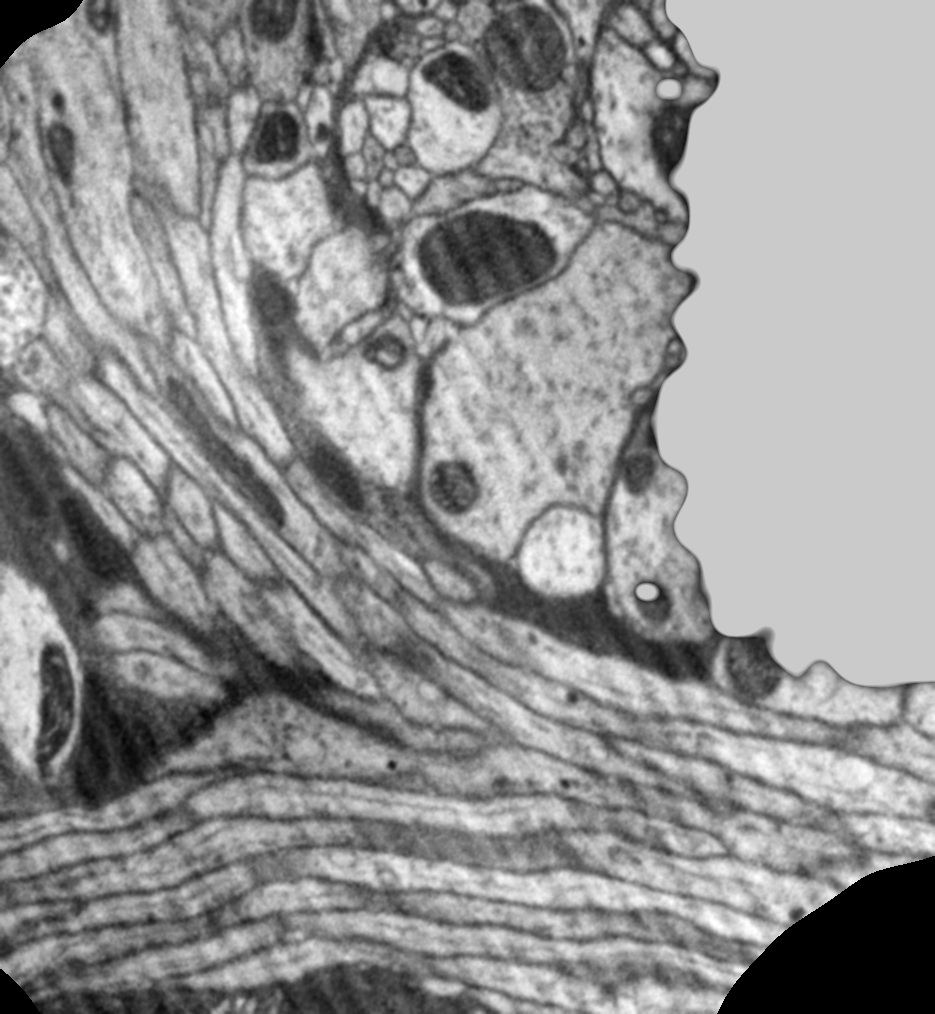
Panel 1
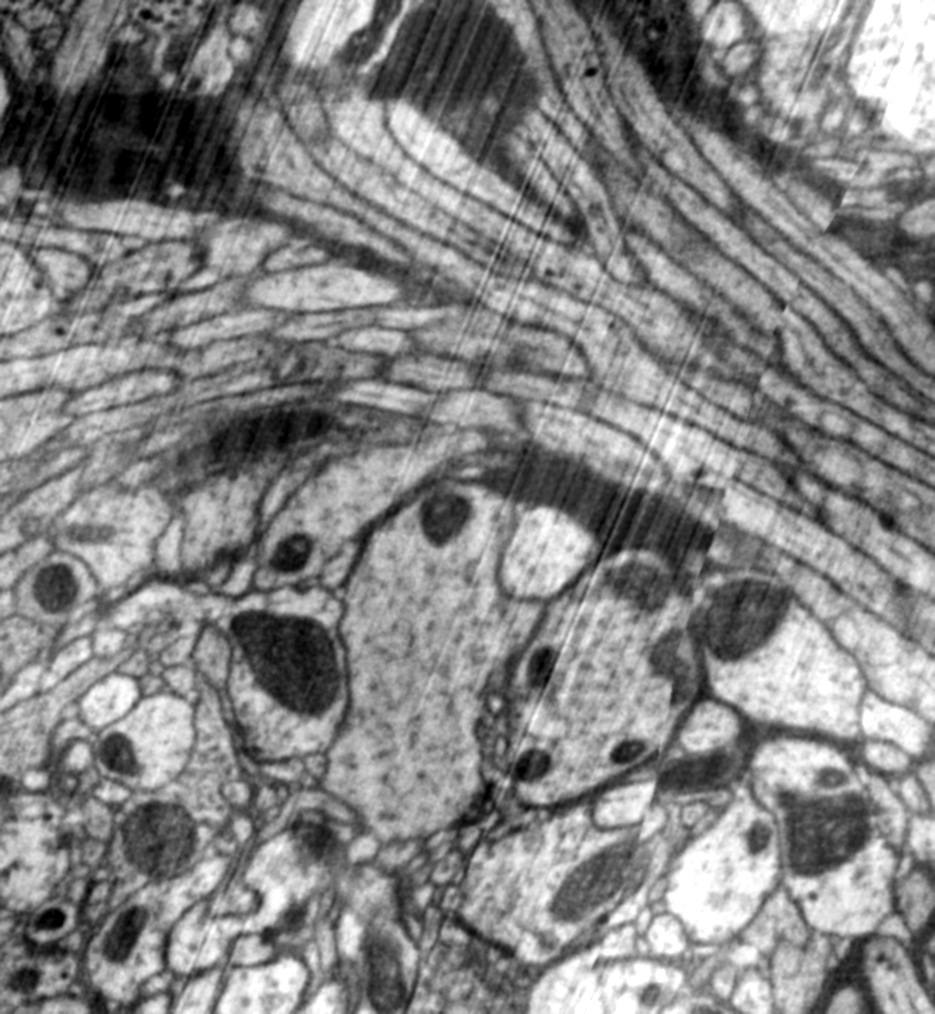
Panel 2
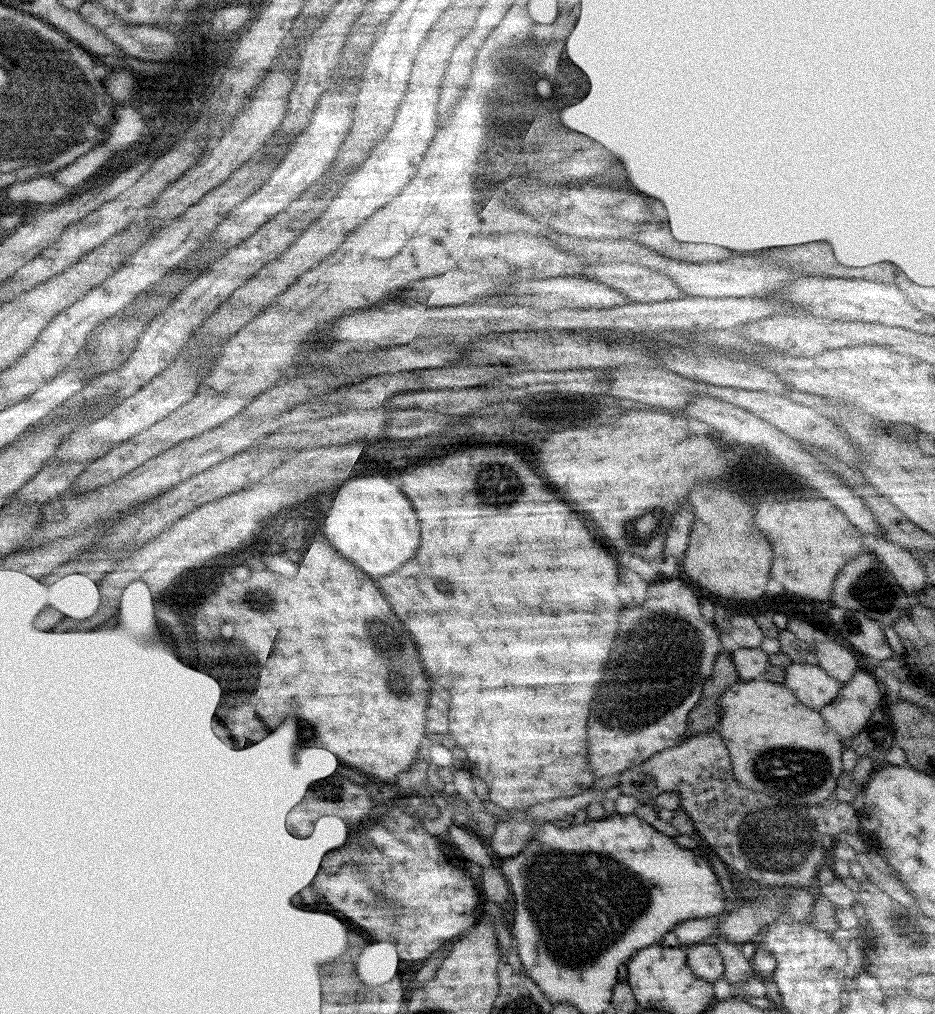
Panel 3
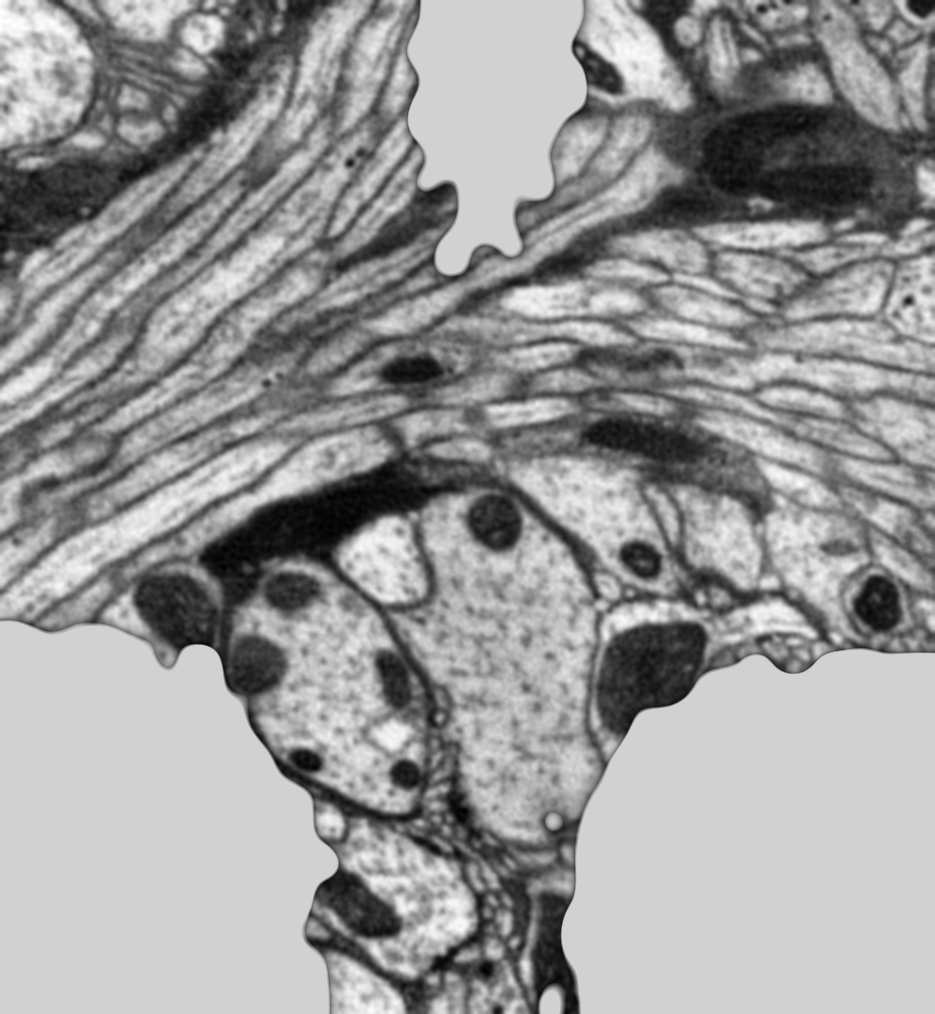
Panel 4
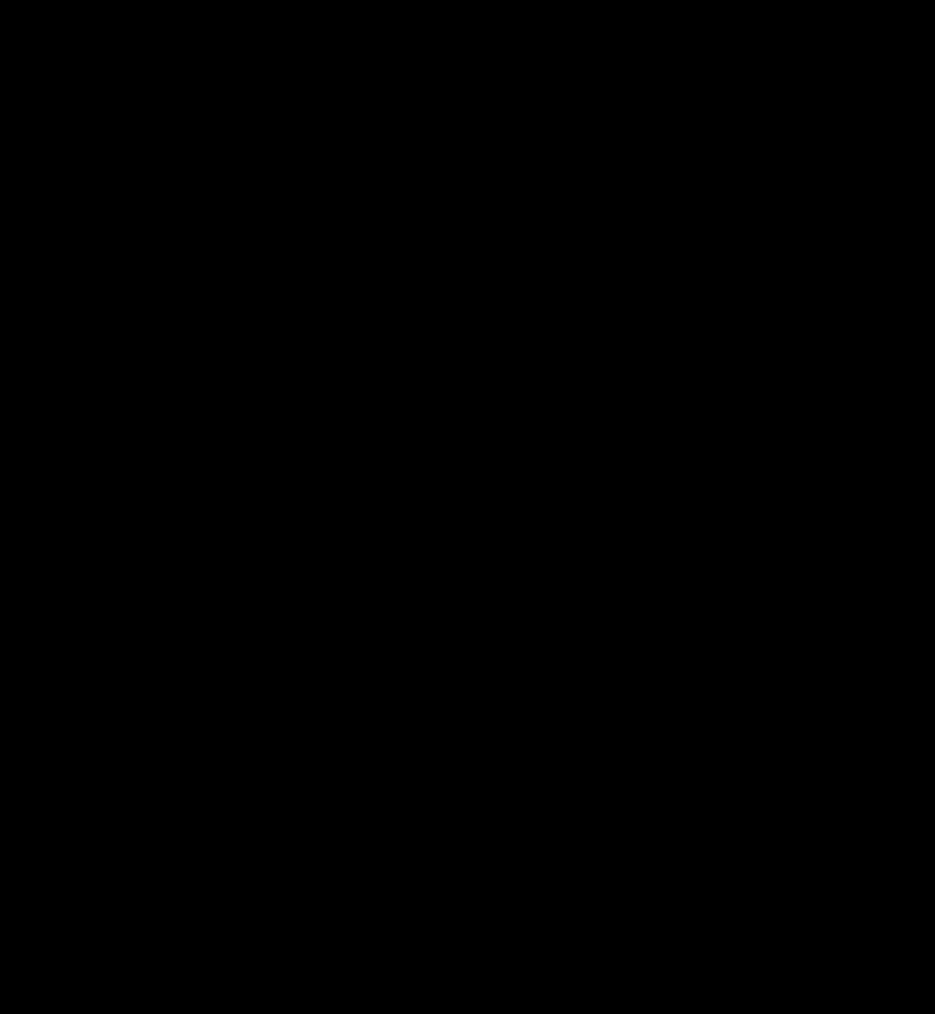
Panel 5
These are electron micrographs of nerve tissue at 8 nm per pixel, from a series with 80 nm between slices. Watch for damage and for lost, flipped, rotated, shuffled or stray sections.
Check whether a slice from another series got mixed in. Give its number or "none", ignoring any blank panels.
none

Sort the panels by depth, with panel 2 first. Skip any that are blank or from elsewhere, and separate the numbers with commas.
2, 4, 1, 3

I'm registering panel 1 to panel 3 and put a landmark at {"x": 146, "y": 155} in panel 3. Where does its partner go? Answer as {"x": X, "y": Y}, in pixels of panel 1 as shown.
{"x": 398, "y": 988}

